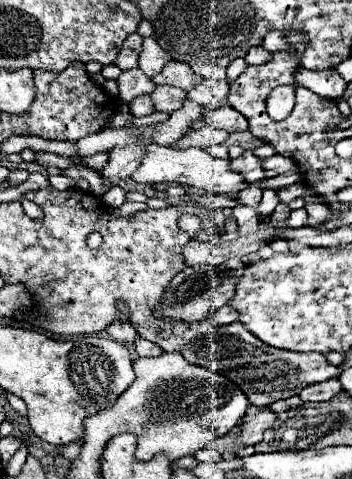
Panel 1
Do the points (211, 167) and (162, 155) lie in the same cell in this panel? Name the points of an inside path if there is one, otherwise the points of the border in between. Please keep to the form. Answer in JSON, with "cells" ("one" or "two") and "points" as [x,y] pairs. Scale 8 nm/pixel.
{"cells":"one","points":[[187,160]]}

